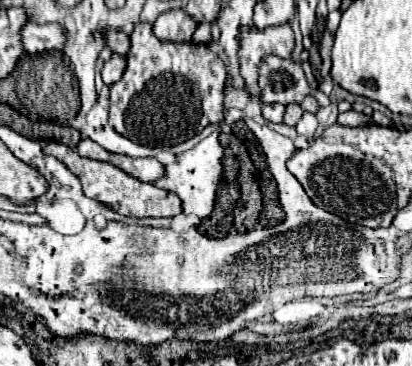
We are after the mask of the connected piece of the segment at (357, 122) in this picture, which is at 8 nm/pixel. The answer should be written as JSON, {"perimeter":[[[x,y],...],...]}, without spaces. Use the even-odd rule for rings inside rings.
{"perimeter":[[[348,110],[348,112],[342,112],[338,114],[338,124],[342,126],[364,126],[364,124],[374,124],[370,116],[366,114],[360,114],[360,112],[354,112],[354,110]]]}

